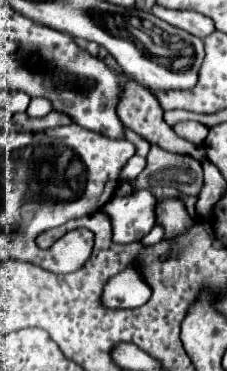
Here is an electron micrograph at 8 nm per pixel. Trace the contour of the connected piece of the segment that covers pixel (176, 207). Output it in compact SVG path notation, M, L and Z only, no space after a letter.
M160 200L156 206L156 224L162 224L166 234L164 238L170 240L188 230L192 218L188 216L184 204L180 200Z

